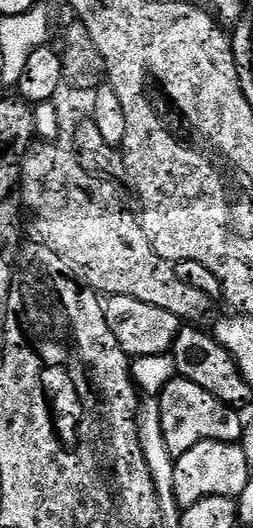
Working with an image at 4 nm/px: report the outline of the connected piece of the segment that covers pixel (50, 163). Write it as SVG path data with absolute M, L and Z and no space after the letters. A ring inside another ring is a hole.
M55 142L49 144L36 143L28 151L19 173L18 191L23 191L21 204L39 219L39 228L43 231L42 239L47 248L57 254L74 270L82 283L89 285L93 291L104 297L124 296L137 298L137 302L149 302L153 306L161 306L161 310L169 310L180 322L191 326L199 326L211 312L213 300L194 286L187 286L177 278L174 263L153 250L149 238L145 238L140 217L123 209L119 201L119 192L110 179L99 175L91 175L79 161L72 150L61 149Z

